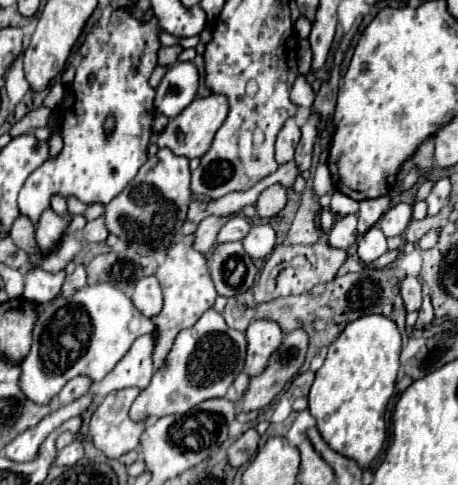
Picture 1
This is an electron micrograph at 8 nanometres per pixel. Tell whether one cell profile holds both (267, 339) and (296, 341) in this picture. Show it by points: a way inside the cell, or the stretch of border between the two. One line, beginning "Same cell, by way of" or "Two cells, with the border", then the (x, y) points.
Two cells, with the border (249, 377), (257, 376), (266, 369), (270, 356), (281, 346), (282, 340), (284, 339), (285, 335)

